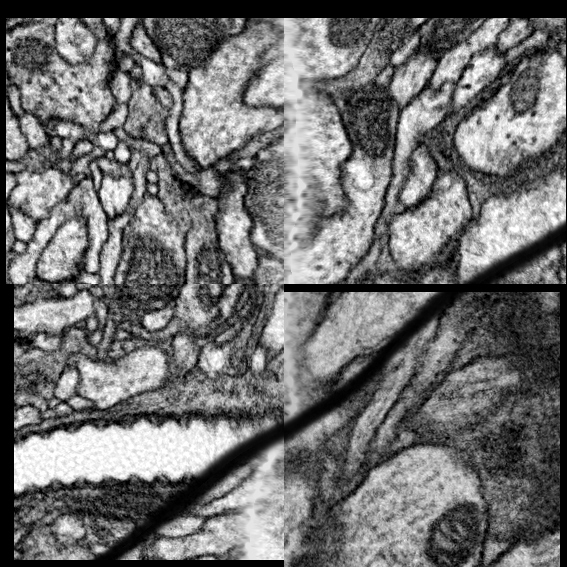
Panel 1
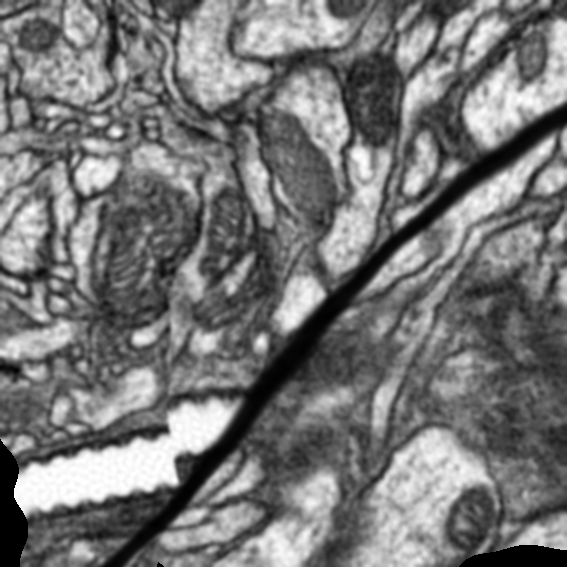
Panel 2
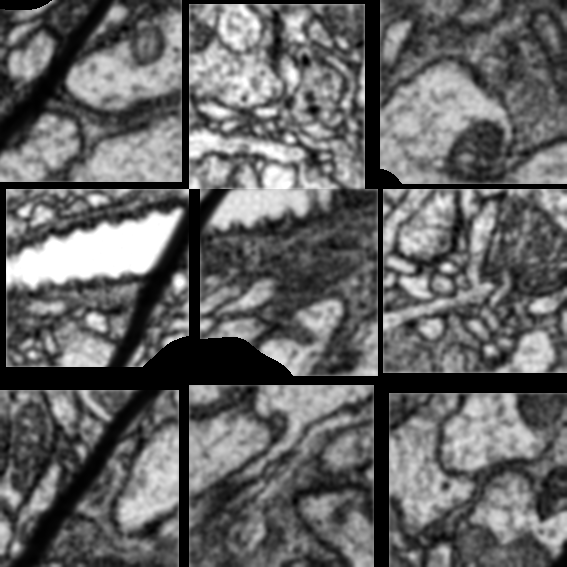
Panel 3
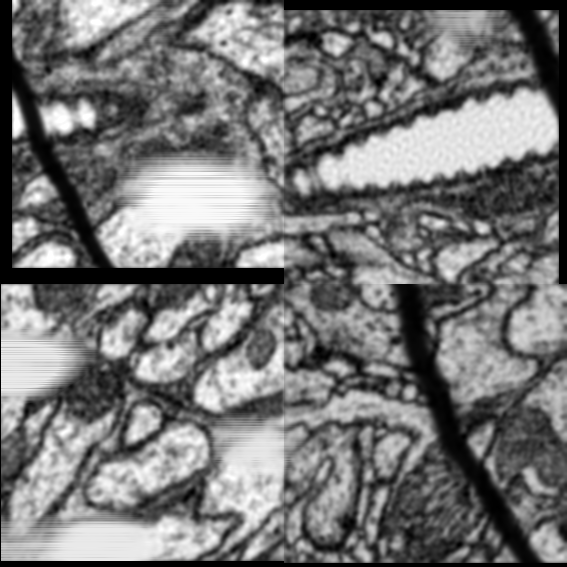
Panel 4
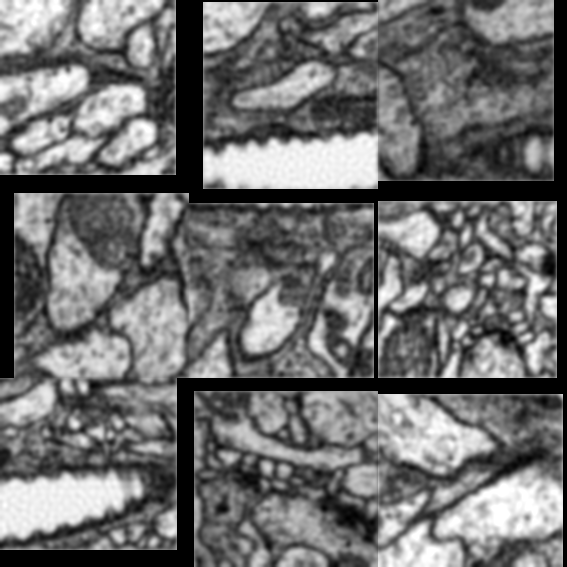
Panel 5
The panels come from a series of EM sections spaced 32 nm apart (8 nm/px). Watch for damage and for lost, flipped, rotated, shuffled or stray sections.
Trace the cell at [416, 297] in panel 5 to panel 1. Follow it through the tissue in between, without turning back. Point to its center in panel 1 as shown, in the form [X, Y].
[153, 321]

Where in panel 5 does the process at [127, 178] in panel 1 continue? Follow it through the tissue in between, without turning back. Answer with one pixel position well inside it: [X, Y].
[264, 409]

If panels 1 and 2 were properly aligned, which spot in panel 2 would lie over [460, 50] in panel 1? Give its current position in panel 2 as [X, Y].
[464, 16]

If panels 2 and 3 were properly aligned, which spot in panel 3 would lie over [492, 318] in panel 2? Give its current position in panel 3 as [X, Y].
[332, 522]

